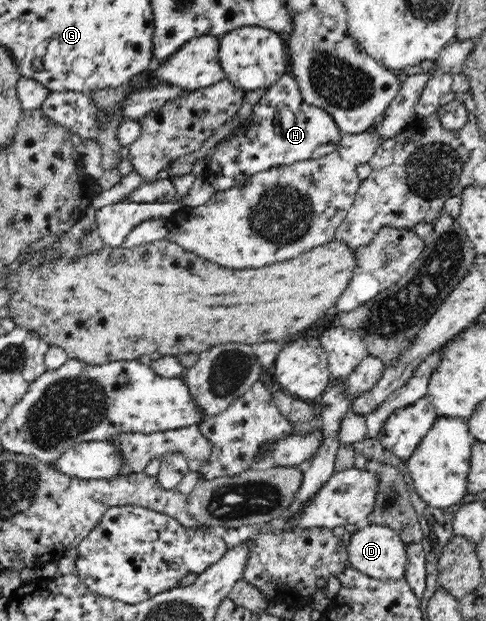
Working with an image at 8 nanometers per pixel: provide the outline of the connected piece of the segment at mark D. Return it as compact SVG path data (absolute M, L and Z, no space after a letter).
M363 523L354 532L347 547L349 563L357 571L374 580L405 580L407 567L407 545L400 538L399 533L386 526Z

